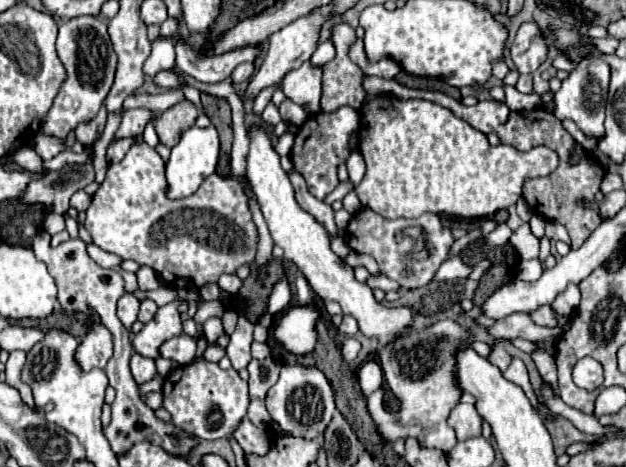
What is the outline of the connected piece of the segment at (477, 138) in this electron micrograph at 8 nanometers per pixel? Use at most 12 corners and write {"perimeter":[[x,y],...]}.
{"perimeter":[[334,28],[322,110],[362,112],[362,206],[484,218],[548,176],[440,104],[366,102]]}

